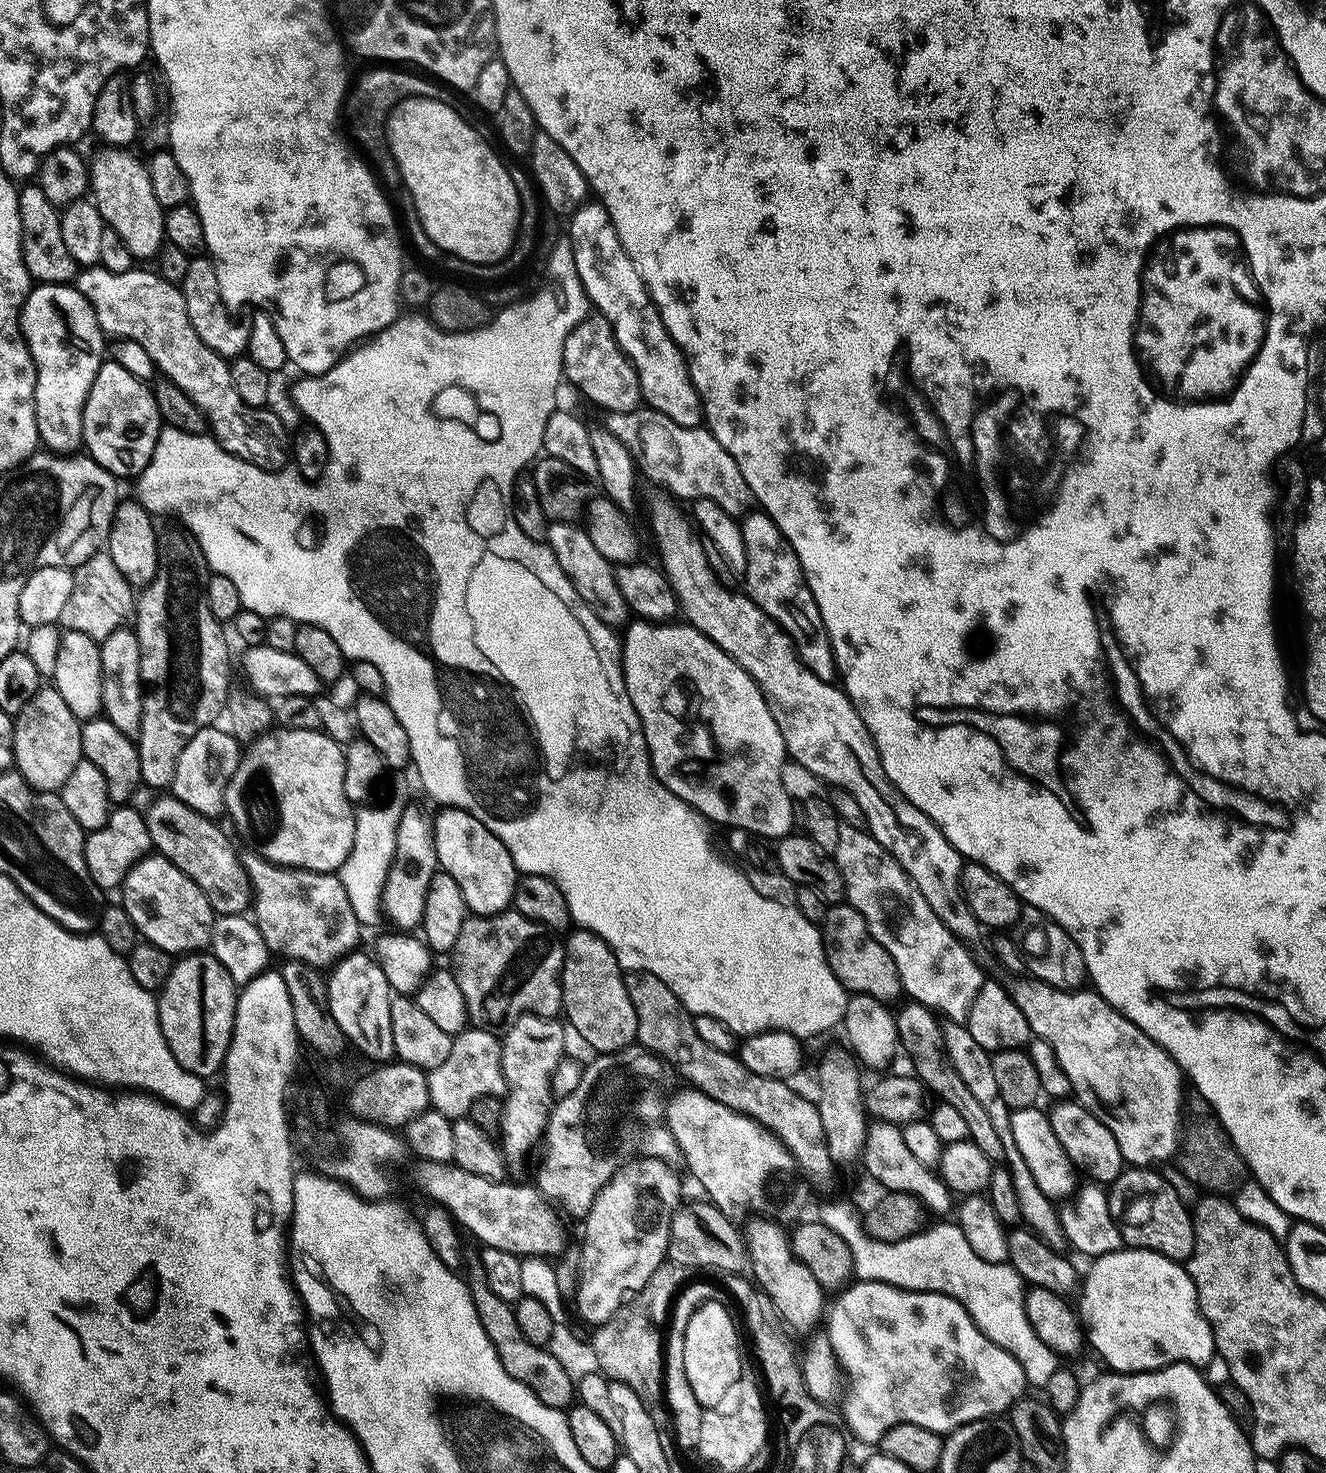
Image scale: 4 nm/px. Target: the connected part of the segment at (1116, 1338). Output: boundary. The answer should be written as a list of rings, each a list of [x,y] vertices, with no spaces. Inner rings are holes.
[[[1120,1248],[1116,1252],[1111,1252],[1105,1256],[1097,1256],[1091,1261],[1088,1273],[1083,1273],[1082,1287],[1080,1292],[1080,1304],[1078,1303],[1078,1315],[1086,1329],[1086,1340],[1102,1359],[1108,1363],[1107,1367],[1114,1372],[1153,1372],[1159,1368],[1164,1368],[1168,1364],[1194,1364],[1205,1366],[1211,1362],[1214,1355],[1214,1345],[1212,1342],[1212,1327],[1204,1323],[1204,1315],[1198,1306],[1196,1297],[1196,1287],[1190,1278],[1187,1267],[1183,1263],[1166,1258],[1157,1252],[1151,1252],[1145,1248]]]

